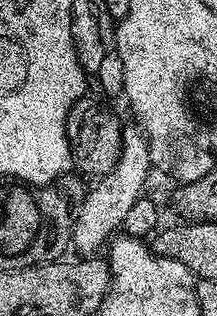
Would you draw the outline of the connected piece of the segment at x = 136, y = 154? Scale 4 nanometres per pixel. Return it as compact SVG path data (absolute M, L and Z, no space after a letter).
M126 124L122 131L122 151L118 161L114 163L113 169L108 174L96 182L98 185L94 189L92 186L86 192L85 198L77 209L71 245L74 250L77 248L81 252L78 254L96 254L93 252L101 244L104 246L124 226L127 211L131 211L131 207L135 207L135 203L146 192L145 184L149 181L149 173L151 174L151 155L147 147L147 139L136 124Z

